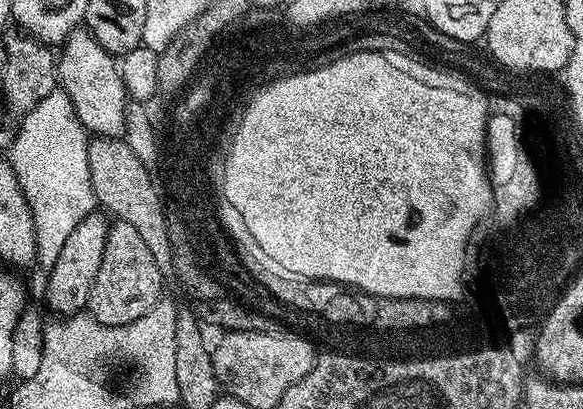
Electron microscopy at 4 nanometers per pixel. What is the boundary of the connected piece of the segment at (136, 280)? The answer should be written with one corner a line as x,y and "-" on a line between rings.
115,220
104,243
104,259
96,271
88,302
89,316
105,325
127,325
144,315
163,296
164,282
143,236
130,223

